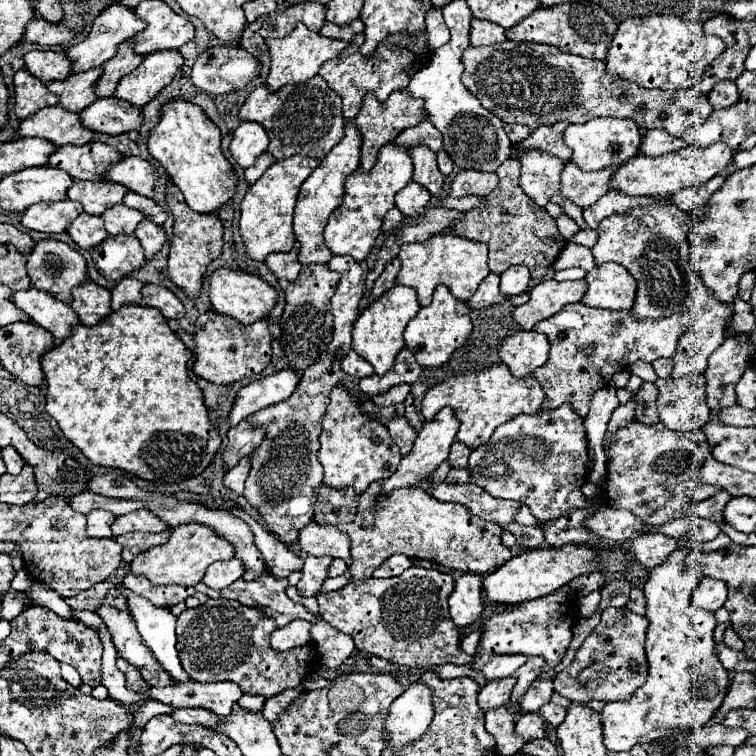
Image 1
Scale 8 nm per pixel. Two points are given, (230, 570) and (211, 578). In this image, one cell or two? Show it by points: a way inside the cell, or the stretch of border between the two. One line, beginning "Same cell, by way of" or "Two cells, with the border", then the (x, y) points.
Same cell, by way of (223, 580)

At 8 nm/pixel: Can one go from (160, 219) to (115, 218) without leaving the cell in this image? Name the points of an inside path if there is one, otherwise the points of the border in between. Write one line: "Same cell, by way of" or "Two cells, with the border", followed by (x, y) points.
Two cells, with the border (123, 204), (126, 204), (133, 210), (140, 211), (141, 214), (144, 214), (145, 218)

